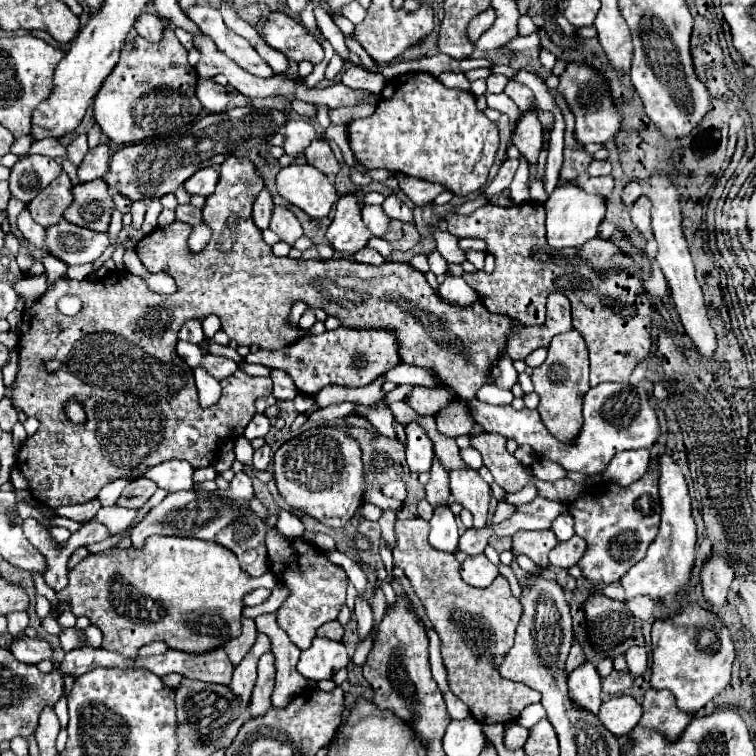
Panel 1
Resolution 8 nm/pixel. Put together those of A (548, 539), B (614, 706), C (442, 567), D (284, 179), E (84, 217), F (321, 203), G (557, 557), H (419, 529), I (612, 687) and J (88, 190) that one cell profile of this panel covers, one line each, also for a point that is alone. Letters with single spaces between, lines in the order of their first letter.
A
B
C H
D F
E J
G
I

